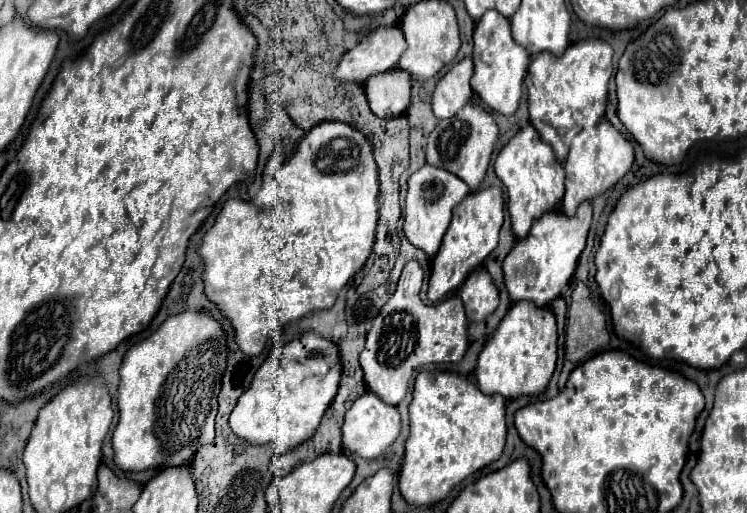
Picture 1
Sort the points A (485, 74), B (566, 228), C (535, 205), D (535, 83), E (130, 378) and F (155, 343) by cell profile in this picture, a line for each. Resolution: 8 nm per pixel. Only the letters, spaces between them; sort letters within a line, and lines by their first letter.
A
B
C
D
E F

